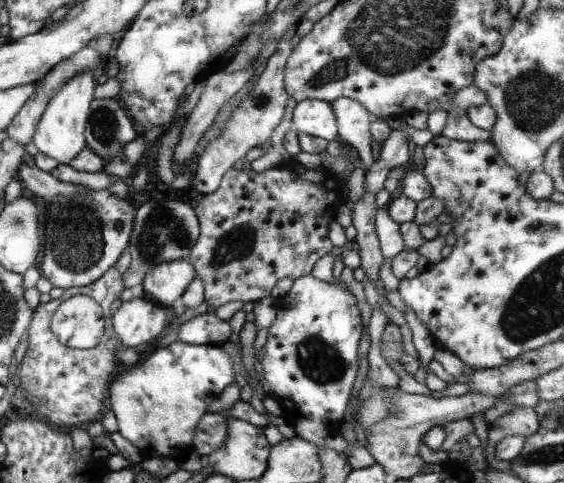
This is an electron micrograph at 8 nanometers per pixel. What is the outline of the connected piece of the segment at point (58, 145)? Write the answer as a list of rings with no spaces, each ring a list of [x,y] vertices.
[[[92,71],[75,73],[73,77],[62,83],[53,97],[49,98],[32,137],[33,145],[39,153],[55,159],[59,164],[67,164],[83,147],[86,147],[84,128],[90,110],[89,106],[94,98],[95,86]]]

